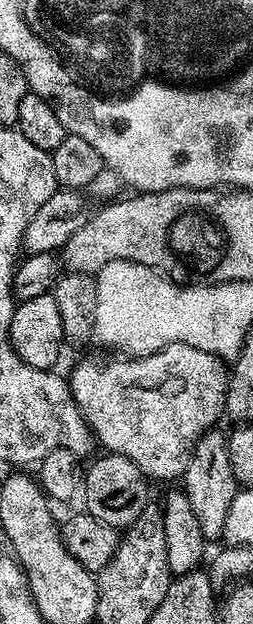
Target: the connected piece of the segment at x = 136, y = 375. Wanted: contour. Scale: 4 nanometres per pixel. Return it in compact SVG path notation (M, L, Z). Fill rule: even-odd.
M172 343L146 357L118 360L122 361L110 361L102 366L94 361L82 361L68 373L70 394L76 407L93 431L95 442L101 448L103 445L106 453L119 453L132 459L151 482L181 478L192 459L196 443L205 433L211 432L226 413L228 369L222 366L225 365L223 358L184 343Z

